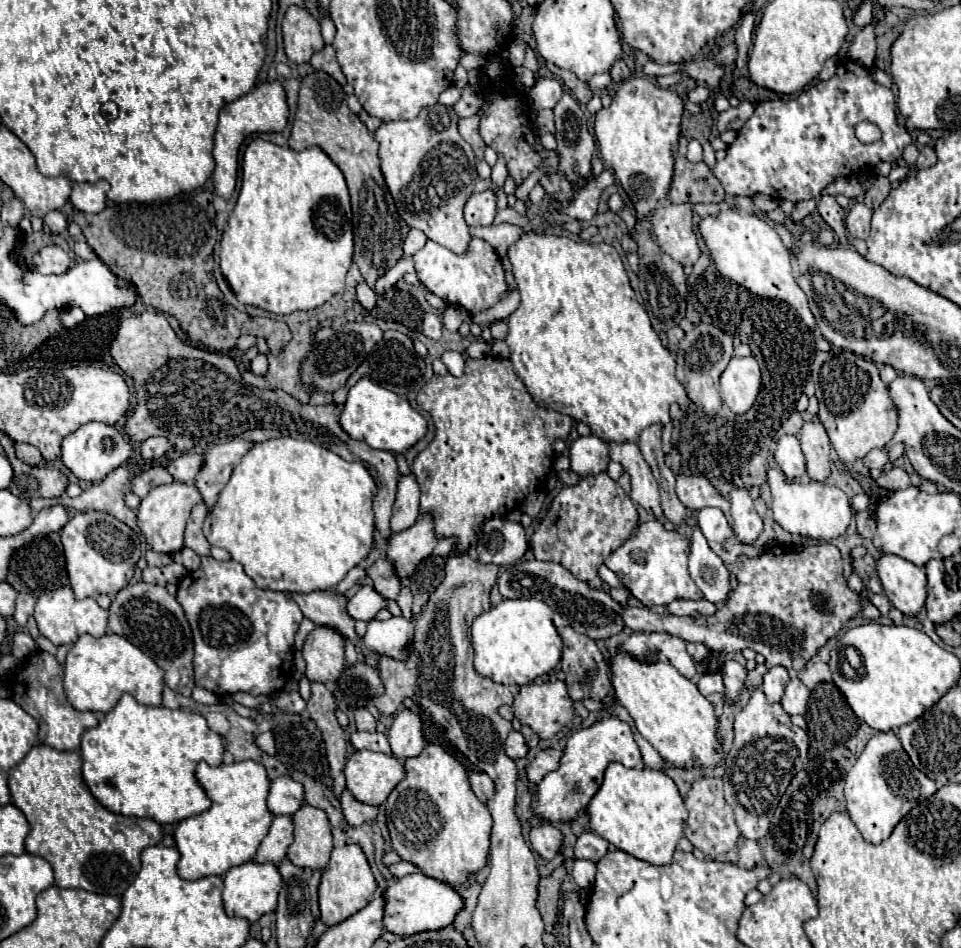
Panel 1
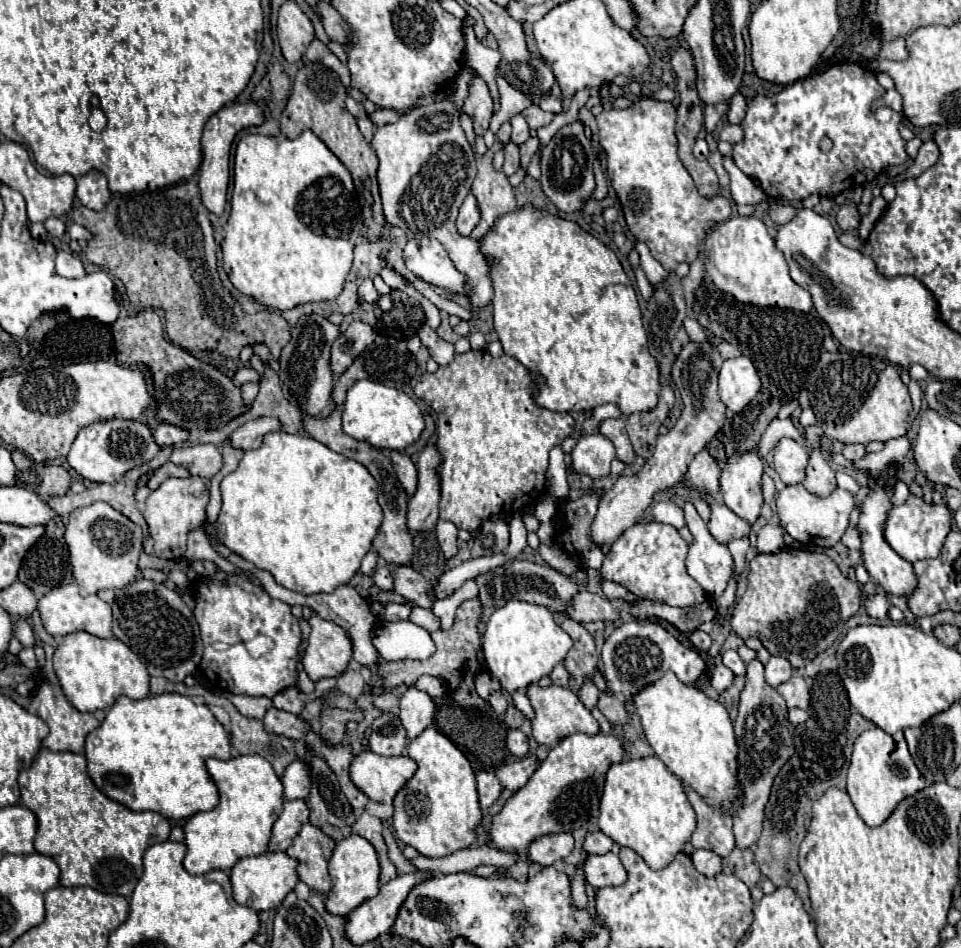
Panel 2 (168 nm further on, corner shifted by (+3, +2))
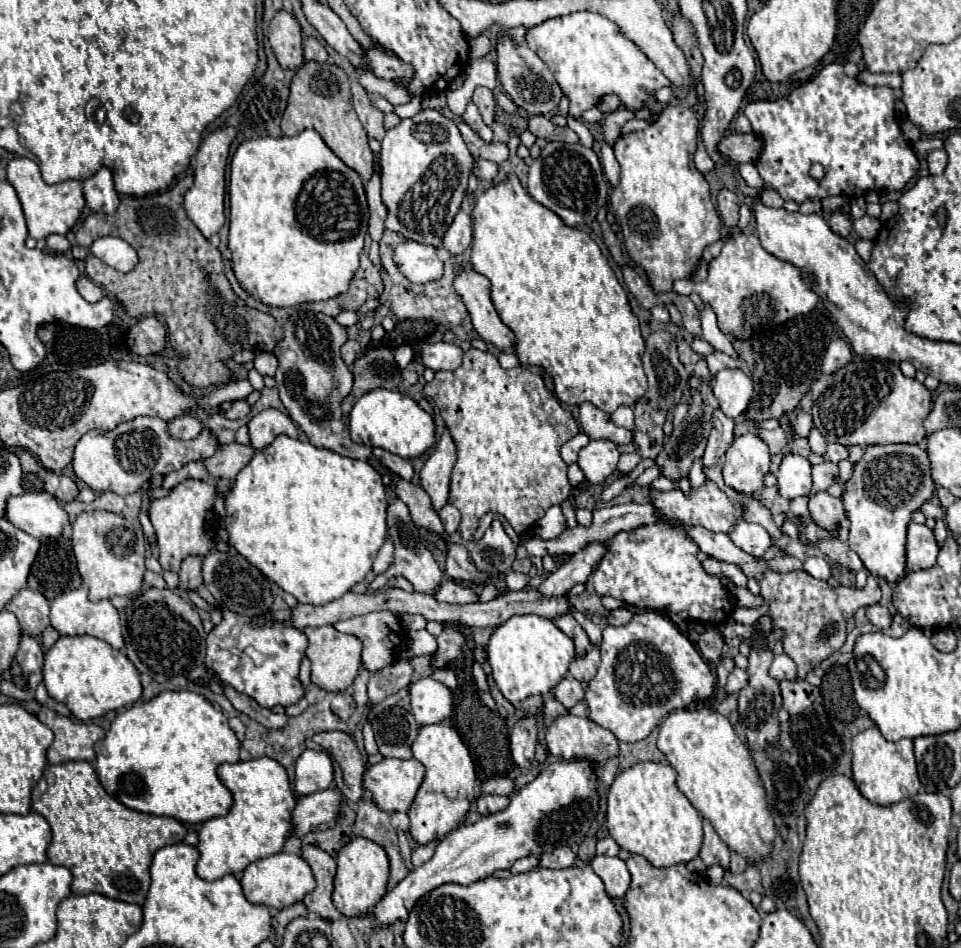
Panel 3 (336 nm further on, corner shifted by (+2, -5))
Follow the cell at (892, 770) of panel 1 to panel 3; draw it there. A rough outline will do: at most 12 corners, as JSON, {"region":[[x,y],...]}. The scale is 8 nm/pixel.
{"region":[[876,726],[852,740],[852,776],[874,804],[920,790],[912,740]]}

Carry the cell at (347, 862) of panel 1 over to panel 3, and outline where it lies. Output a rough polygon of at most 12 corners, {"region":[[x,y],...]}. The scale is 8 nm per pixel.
{"region":[[368,838],[338,854],[334,906],[370,912],[386,894],[388,856]]}

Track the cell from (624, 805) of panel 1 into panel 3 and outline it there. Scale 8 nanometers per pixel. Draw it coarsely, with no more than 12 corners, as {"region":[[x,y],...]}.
{"region":[[642,762],[608,792],[606,828],[656,868],[690,862],[702,816],[670,764]]}

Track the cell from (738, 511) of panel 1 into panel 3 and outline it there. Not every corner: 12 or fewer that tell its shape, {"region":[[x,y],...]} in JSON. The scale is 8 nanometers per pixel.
{"region":[[748,432],[726,450],[726,486],[758,494],[768,444]]}

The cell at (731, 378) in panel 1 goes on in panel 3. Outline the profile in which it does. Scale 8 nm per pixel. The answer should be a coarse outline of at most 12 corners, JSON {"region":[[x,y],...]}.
{"region":[[720,370],[714,396],[728,418],[742,414],[754,394],[746,370]]}

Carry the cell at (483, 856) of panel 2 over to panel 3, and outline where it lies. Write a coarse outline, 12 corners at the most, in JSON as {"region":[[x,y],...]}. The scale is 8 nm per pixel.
{"region":[[538,856],[516,860],[510,868],[512,874],[534,870],[540,862]]}

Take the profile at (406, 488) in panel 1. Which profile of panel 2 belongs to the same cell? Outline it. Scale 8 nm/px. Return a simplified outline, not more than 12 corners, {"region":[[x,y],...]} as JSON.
{"region":[[391,451],[399,483],[411,497],[417,489],[417,469],[409,455]]}

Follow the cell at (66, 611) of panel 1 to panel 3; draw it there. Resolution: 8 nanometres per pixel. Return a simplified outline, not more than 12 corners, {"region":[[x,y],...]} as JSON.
{"region":[[88,588],[54,598],[50,624],[124,648],[118,610]]}

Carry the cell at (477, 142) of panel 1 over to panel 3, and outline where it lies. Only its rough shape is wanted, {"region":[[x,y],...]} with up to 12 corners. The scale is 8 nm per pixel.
{"region":[[484,86],[474,90],[472,100],[482,120],[490,126],[496,106],[492,92]]}

